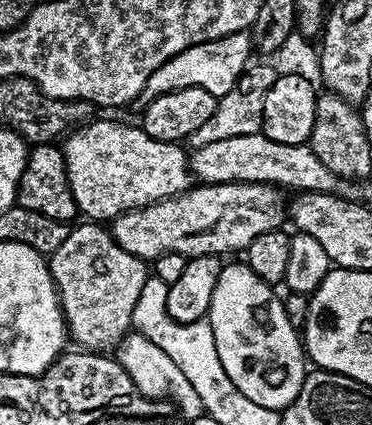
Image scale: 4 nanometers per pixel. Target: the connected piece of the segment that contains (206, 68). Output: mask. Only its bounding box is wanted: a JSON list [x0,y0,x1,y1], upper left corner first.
[136,32,251,107]

